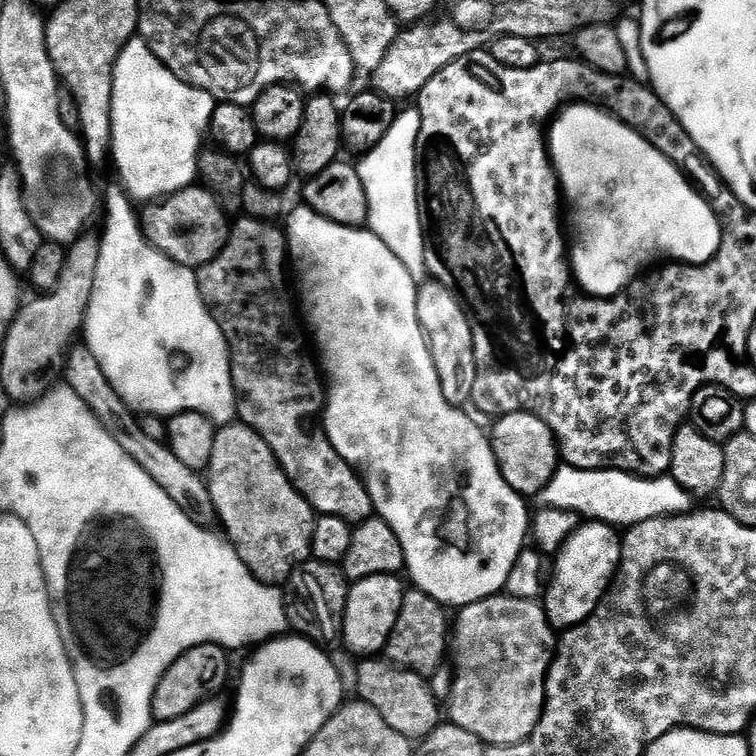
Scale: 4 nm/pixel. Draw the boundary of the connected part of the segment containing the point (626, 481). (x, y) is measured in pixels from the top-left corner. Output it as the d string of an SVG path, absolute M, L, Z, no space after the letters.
M561 466L556 469L554 478L543 488L538 497L539 503L549 504L552 508L565 508L577 512L592 522L621 526L620 524L644 524L656 522L661 518L683 514L689 511L690 493L678 486L670 474L663 476L634 476L631 472L618 472L602 468L570 468Z

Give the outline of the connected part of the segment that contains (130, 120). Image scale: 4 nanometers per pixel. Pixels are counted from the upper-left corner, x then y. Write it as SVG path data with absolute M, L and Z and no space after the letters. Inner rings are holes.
M133 38L133 39L129 40L127 46L123 50L120 51L119 58L117 58L117 60L115 62L115 72L114 72L113 84L112 84L112 90L111 90L111 148L112 148L112 150L111 150L110 156L111 156L111 159L112 159L112 163L114 162L114 164L115 164L115 166L117 168L117 172L116 172L117 177L119 179L123 179L126 176L127 172L134 172L134 170L138 170L138 162L142 162L142 157L140 156L140 152L142 150L136 144L149 144L150 146L154 146L155 148L159 149L161 146L164 146L163 144L166 143L167 140L184 140L184 149L179 149L179 152L178 152L179 156L184 160L184 165L182 165L180 167L180 174L182 174L182 178L185 180L185 182L195 181L197 179L197 176L198 176L198 157L199 157L199 155L200 155L200 153L202 151L202 145L200 145L200 127L202 127L203 124L204 124L204 127L205 127L205 124L206 124L206 120L205 120L206 108L205 108L205 112L204 112L203 106L200 105L200 100L206 99L207 96L210 96L209 89L207 89L207 88L198 88L198 87L196 87L195 84L193 84L191 82L183 81L182 78L180 78L180 77L176 77L171 72L171 70L168 69L167 65L165 65L164 63L162 63L162 61L160 61L160 59L155 56L155 54L154 54L154 52L152 50L152 45L149 44L147 40L145 40L143 38ZM128 92L129 92L130 95L133 96L134 99L136 99L136 101L134 101L133 104L132 104L132 113L128 113ZM120 136L124 136L125 138L128 137L128 136L137 136L137 138L139 138L140 136L145 136L147 138L147 140L138 140L138 142L133 146L133 148L131 148L127 144L126 140L120 140Z

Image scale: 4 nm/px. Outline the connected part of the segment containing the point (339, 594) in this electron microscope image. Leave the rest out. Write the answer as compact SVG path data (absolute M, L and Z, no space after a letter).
M307 559L293 570L290 577L292 593L286 596L288 622L293 633L321 646L329 646L341 639L344 626L344 603L348 601L349 581L345 580L335 564Z

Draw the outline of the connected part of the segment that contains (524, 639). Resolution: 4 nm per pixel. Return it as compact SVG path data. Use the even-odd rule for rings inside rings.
M497 594L465 603L462 608L450 632L452 664L456 672L452 676L452 691L446 697L447 719L462 730L470 730L470 734L488 746L497 744L500 748L508 748L523 740L524 743L531 741L532 732L544 712L544 687L548 681L548 671L552 668L552 657L558 647L557 637L548 623L548 615L541 601Z

